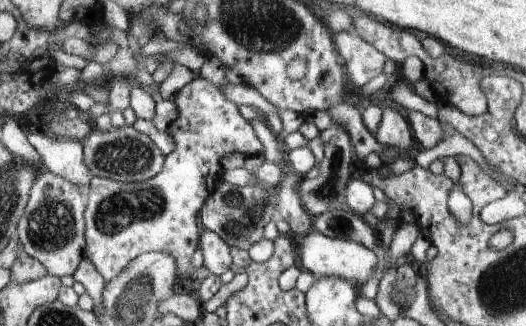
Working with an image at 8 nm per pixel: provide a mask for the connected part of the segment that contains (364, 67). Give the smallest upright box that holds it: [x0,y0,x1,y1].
[334,31,388,89]

